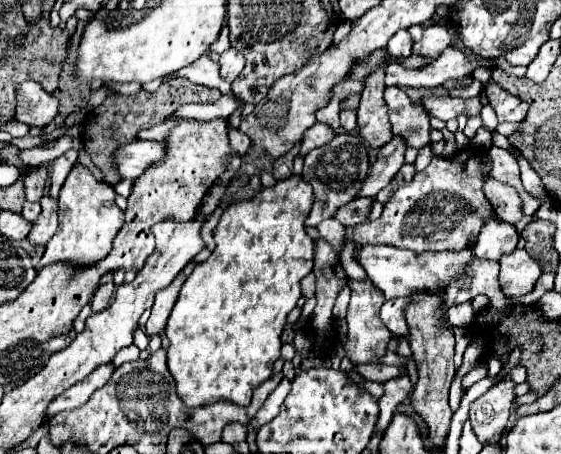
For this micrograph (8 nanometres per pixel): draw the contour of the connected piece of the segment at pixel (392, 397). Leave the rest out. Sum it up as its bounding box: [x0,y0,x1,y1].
[376,375,410,433]

